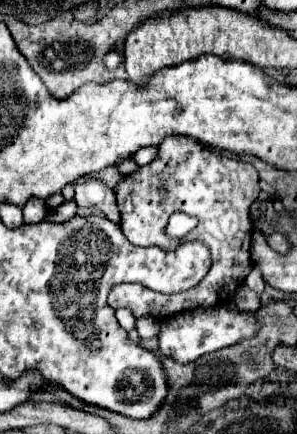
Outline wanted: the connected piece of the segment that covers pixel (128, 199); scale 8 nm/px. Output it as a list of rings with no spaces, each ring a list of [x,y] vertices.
[[[166,136],[158,144],[158,154],[146,166],[140,166],[132,174],[120,178],[114,188],[120,208],[120,228],[124,236],[136,246],[160,246],[162,250],[178,248],[180,240],[166,236],[168,218],[174,212],[198,216],[198,226],[186,236],[186,240],[202,240],[212,252],[212,268],[200,286],[180,294],[158,294],[139,283],[122,283],[108,294],[112,308],[126,306],[136,318],[166,318],[198,306],[224,304],[234,298],[234,290],[246,280],[252,270],[250,260],[250,204],[258,198],[258,172],[252,164],[224,154],[210,152],[194,138]]]

